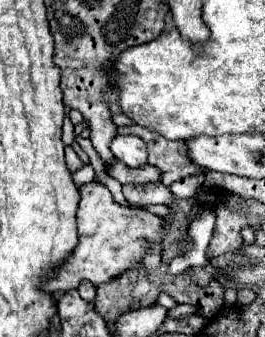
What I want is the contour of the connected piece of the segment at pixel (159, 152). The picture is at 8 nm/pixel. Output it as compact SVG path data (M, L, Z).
M139 124L121 126L117 130L119 134L135 134L147 144L147 164L155 166L161 172L161 182L165 186L171 186L175 180L191 176L195 172L207 172L203 168L195 168L195 164L187 164L187 156L183 156L183 140L169 142L157 132L151 132Z

